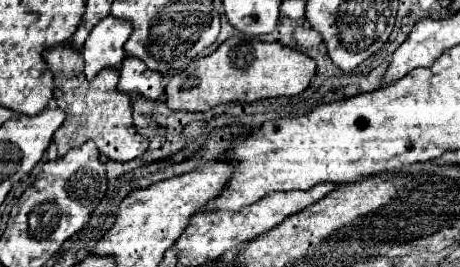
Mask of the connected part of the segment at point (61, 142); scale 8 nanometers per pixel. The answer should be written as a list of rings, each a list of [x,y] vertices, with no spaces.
[[[61,44],[61,46],[45,52],[45,56],[49,56],[45,60],[55,76],[57,106],[61,110],[65,110],[65,114],[67,114],[63,126],[53,136],[59,156],[67,154],[73,146],[93,140],[97,144],[97,150],[115,162],[135,160],[137,156],[141,156],[147,150],[149,142],[145,136],[135,132],[133,118],[131,118],[131,114],[133,114],[131,98],[117,90],[119,70],[103,68],[97,74],[97,78],[93,78],[89,82],[83,74],[77,74],[77,72],[83,72],[83,62],[81,62],[81,58],[73,58],[73,56],[79,56],[75,52],[79,52],[79,50],[75,50],[71,44]]]

